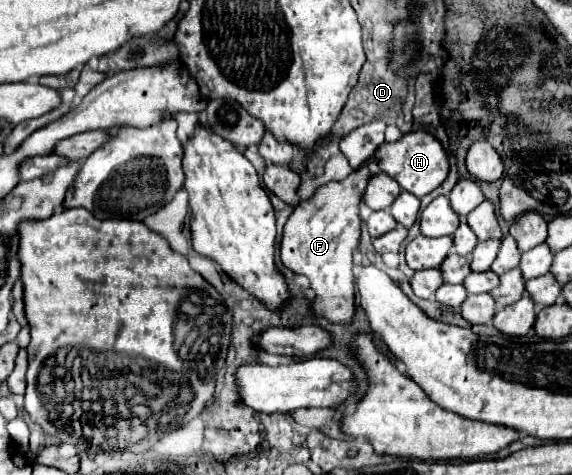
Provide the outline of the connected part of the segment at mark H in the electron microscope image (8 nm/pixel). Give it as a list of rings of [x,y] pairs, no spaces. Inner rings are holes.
[[[424,130],[408,132],[400,140],[380,146],[380,150],[376,150],[374,158],[382,172],[386,172],[390,178],[394,178],[404,190],[408,190],[416,198],[422,198],[422,196],[430,194],[432,190],[436,190],[450,172],[448,152],[432,134],[428,134]]]

